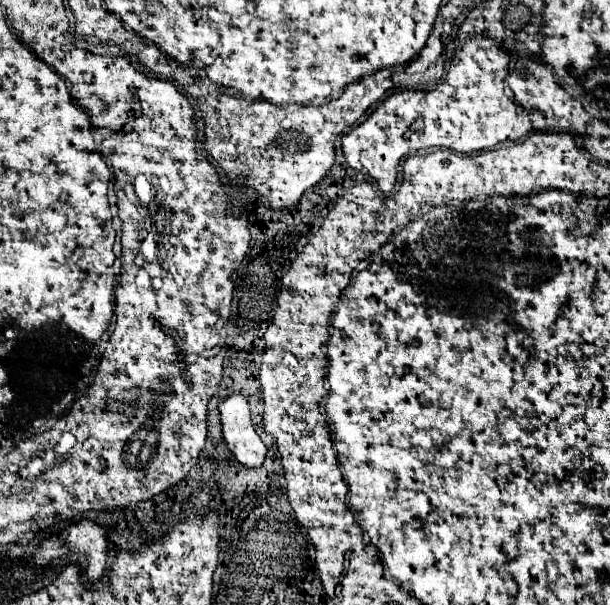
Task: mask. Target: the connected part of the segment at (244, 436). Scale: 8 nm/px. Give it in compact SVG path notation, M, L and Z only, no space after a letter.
M240 393L230 395L220 403L220 419L224 441L238 463L248 469L260 467L268 449L254 431L248 401Z

